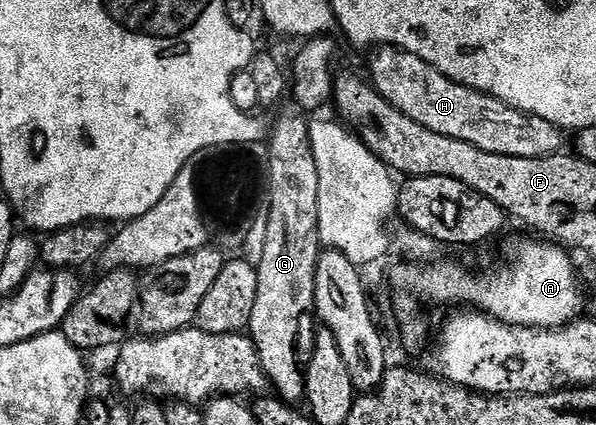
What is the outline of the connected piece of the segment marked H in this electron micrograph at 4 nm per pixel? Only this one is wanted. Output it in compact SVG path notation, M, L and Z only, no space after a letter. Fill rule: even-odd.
M386 45L373 53L376 54L368 65L372 72L372 88L380 92L382 99L398 107L402 115L414 119L414 123L422 123L422 127L430 127L430 131L438 135L450 135L450 139L462 139L462 143L482 147L482 151L490 151L494 155L550 157L563 150L560 148L564 145L566 133L554 123L512 109L489 93L480 93L477 89L451 81L442 70L405 49Z

